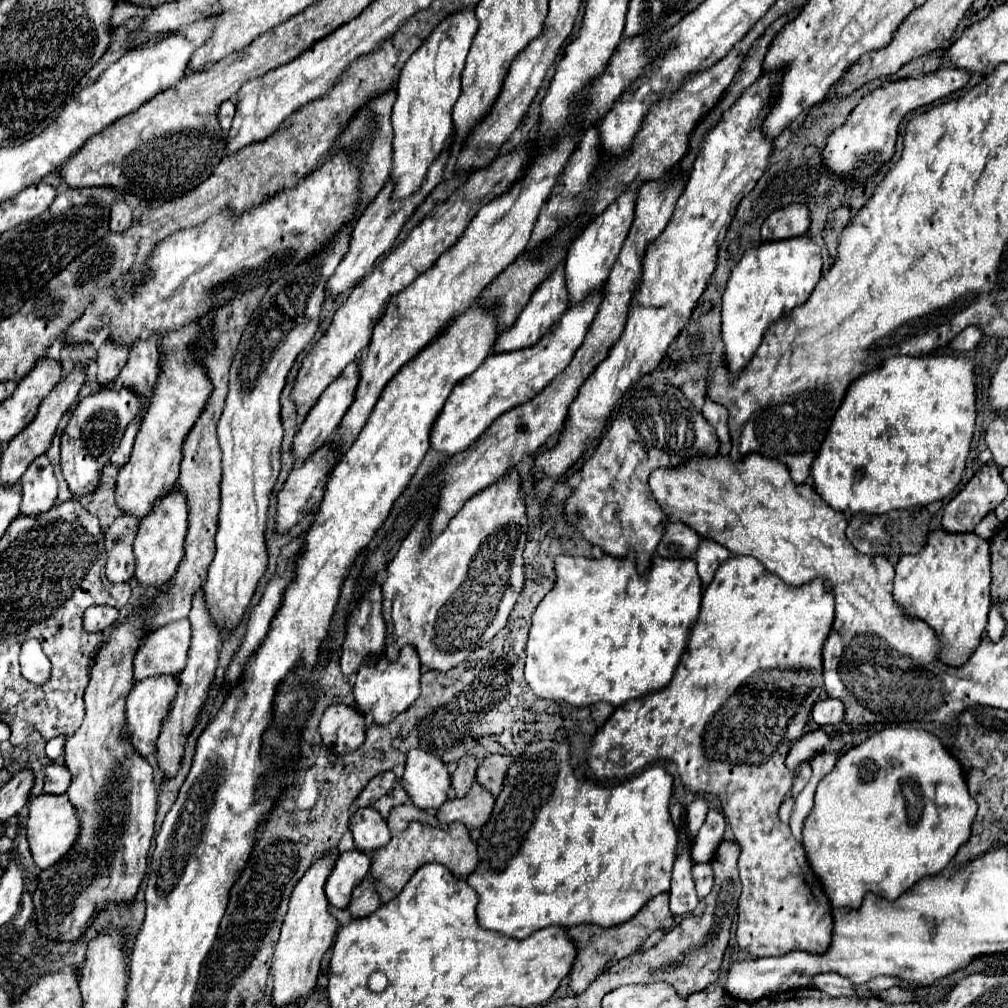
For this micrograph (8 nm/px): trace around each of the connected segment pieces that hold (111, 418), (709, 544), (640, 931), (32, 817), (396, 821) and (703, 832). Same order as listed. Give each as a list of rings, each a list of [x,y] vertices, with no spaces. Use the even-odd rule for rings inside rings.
[[[128,388],[118,392],[100,390],[78,400],[74,416],[62,432],[62,474],[74,496],[88,496],[100,484],[100,472],[116,450],[124,428],[140,412],[140,400]]]
[[[704,538],[704,542],[698,546],[698,552],[696,552],[696,558],[694,558],[696,566],[698,566],[698,576],[702,580],[702,588],[708,588],[718,566],[722,562],[726,562],[728,558],[730,558],[730,552],[724,546]]]
[[[660,894],[652,900],[648,900],[648,904],[632,918],[628,920],[628,924],[620,924],[620,926],[614,926],[614,928],[596,928],[596,926],[574,926],[568,930],[568,938],[574,942],[576,946],[576,960],[572,964],[572,970],[570,970],[570,982],[568,982],[568,988],[574,992],[574,994],[580,994],[584,992],[590,982],[600,974],[604,972],[606,968],[610,968],[614,962],[618,962],[620,958],[636,952],[644,940],[656,930],[656,928],[666,928],[670,930],[674,926],[674,920],[676,916],[670,912],[670,900],[668,900],[668,894]]]
[[[40,794],[30,800],[30,814],[28,814],[28,824],[26,824],[26,836],[30,842],[30,852],[40,870],[50,868],[66,856],[66,852],[76,844],[76,836],[80,836],[80,820],[76,816],[76,810],[72,808],[70,800],[66,794],[52,796],[52,794]]]
[[[414,804],[394,808],[388,814],[386,822],[392,832],[392,840],[384,848],[378,848],[374,852],[372,870],[370,870],[372,878],[378,880],[382,902],[390,900],[390,892],[392,892],[392,898],[396,898],[402,892],[404,884],[424,864],[430,864],[430,862],[444,864],[456,878],[466,878],[478,864],[478,846],[470,838],[468,828],[464,828],[464,824],[460,822],[440,824],[434,814],[430,820],[430,814],[426,810],[416,808]]]
[[[710,810],[706,816],[704,826],[700,828],[696,840],[694,840],[694,848],[692,848],[692,856],[694,862],[708,862],[712,860],[712,856],[716,854],[716,848],[722,842],[722,834],[724,834],[724,814],[718,810]]]

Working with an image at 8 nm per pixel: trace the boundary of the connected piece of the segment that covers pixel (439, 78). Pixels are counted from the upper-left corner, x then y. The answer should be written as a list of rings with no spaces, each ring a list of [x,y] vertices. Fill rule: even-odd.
[[[472,8],[444,18],[402,68],[396,88],[398,96],[392,108],[394,140],[392,170],[388,176],[388,182],[392,182],[392,200],[404,200],[422,188],[428,168],[440,156],[452,134],[452,108],[460,96],[464,60],[476,30],[478,20]]]

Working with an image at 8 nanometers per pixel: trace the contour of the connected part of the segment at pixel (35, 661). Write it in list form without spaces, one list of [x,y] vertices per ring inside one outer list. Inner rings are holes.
[[[30,638],[22,644],[20,652],[20,672],[26,680],[34,684],[42,684],[50,676],[50,660],[42,652],[42,646],[38,640]]]

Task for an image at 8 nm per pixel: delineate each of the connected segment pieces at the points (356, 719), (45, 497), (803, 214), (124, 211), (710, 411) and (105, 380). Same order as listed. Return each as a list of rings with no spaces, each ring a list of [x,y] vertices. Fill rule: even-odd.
[[[346,704],[326,708],[320,720],[320,734],[324,746],[338,756],[360,748],[360,744],[364,742],[364,732],[366,726],[362,714]]]
[[[46,454],[32,460],[28,470],[20,478],[22,484],[22,504],[20,514],[36,516],[54,506],[58,482],[52,472],[52,464]]]
[[[802,204],[784,206],[784,208],[772,212],[772,216],[768,216],[768,220],[764,220],[762,230],[760,230],[762,242],[802,236],[802,234],[806,234],[808,226],[810,226],[810,212],[806,206],[802,206]]]
[[[116,202],[112,206],[112,214],[110,214],[110,230],[112,232],[126,232],[132,222],[134,222],[132,208],[126,202]]]
[[[706,398],[706,404],[704,404],[702,414],[708,420],[708,424],[714,426],[720,442],[728,442],[730,436],[728,436],[728,412],[726,412],[726,408]]]
[[[104,340],[104,344],[98,350],[98,356],[96,356],[96,366],[98,366],[96,380],[98,380],[98,384],[102,388],[112,384],[116,380],[116,376],[120,374],[120,370],[124,368],[126,360],[128,360],[128,348],[118,346],[112,340]]]

